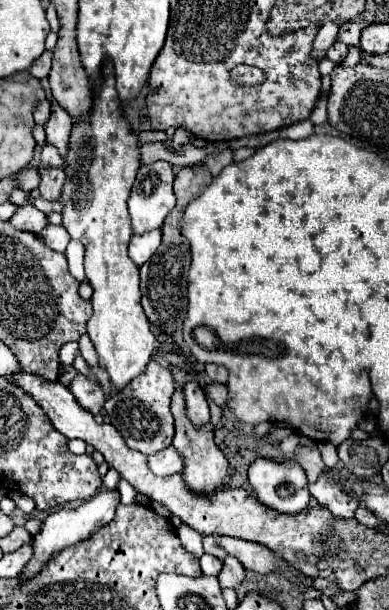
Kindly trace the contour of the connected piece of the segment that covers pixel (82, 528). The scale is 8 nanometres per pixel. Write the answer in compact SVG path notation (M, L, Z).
M101 490L97 492L93 498L89 498L87 502L83 502L77 510L59 510L59 512L53 512L49 514L45 520L43 520L43 530L33 538L33 558L31 562L23 568L23 572L19 576L35 576L45 564L47 560L51 560L51 556L71 544L77 544L85 538L89 538L93 532L97 532L99 528L103 528L107 522L113 520L115 516L115 508L119 504L119 492L117 490Z

